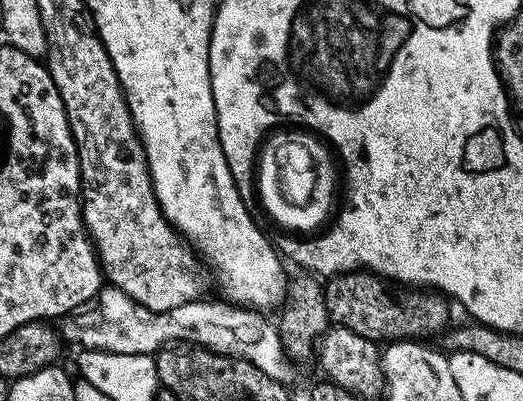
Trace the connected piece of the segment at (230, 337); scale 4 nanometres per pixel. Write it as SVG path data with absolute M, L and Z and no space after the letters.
M106 284L92 304L61 319L60 333L67 343L75 342L82 350L102 350L104 353L154 356L163 346L171 344L203 346L217 354L227 354L229 358L248 360L248 364L256 364L256 368L272 380L289 383L292 362L286 357L278 327L273 321L270 323L266 316L252 308L225 300L206 301L189 302L168 312L156 312L144 308L144 304L136 304L128 292L120 292L120 288Z

